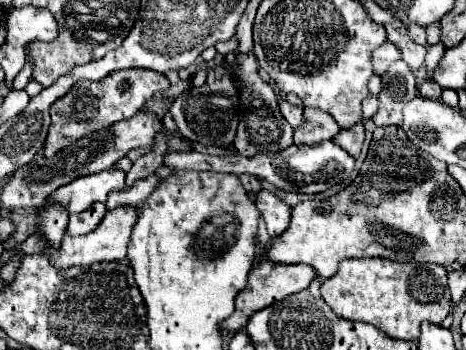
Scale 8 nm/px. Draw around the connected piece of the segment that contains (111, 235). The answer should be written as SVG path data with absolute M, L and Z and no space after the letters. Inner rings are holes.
M119 206L115 210L109 210L105 214L105 218L101 220L99 228L93 230L91 234L85 236L63 236L63 242L57 250L51 250L51 264L59 270L63 268L71 268L71 266L89 266L95 262L109 262L109 260L125 260L127 258L127 240L131 234L131 228L135 226L135 216L139 216L139 212L135 212L135 206Z

